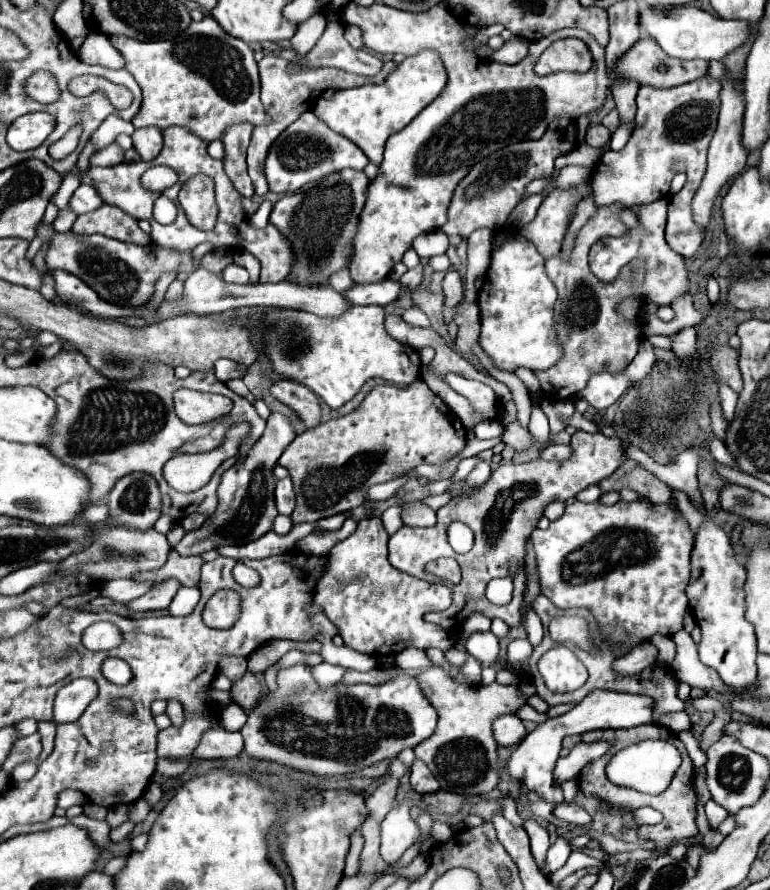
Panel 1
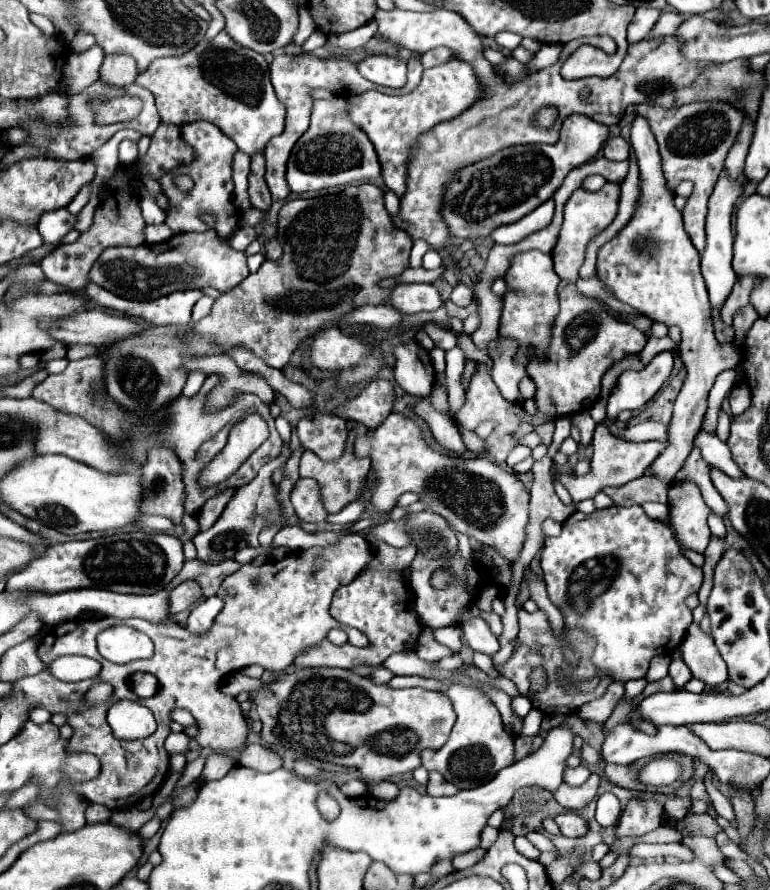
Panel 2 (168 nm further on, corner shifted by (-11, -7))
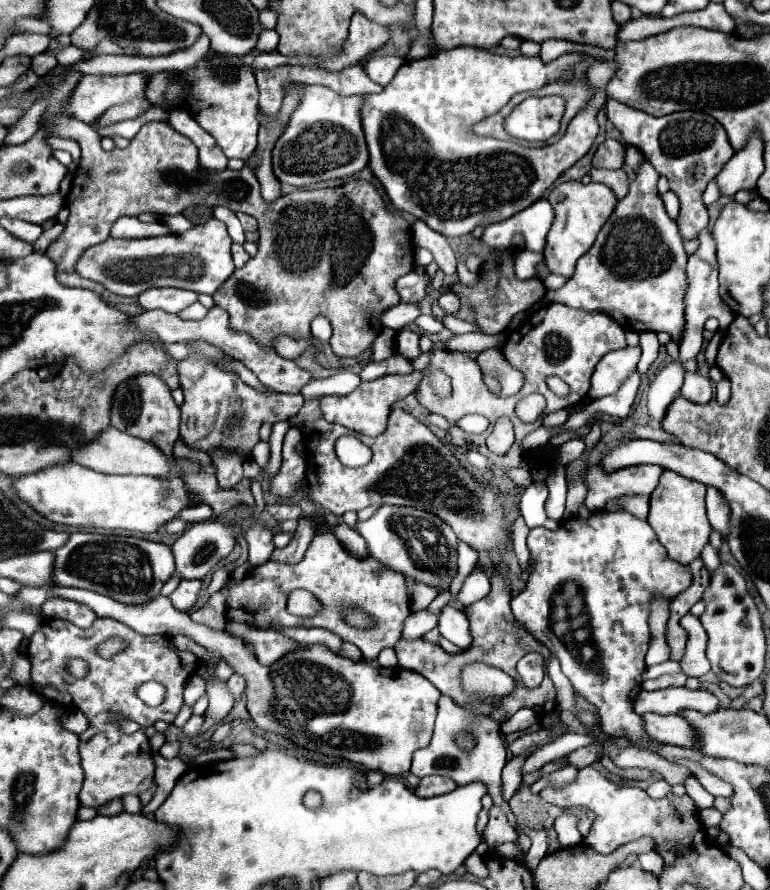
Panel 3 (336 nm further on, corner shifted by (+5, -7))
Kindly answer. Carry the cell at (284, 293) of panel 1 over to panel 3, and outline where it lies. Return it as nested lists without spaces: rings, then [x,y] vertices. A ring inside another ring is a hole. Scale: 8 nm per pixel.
[[[398,303],[392,309],[386,309],[384,313],[380,313],[380,325],[400,331],[402,327],[406,327],[408,323],[412,323],[416,317],[420,315],[418,305],[410,305],[410,303]]]

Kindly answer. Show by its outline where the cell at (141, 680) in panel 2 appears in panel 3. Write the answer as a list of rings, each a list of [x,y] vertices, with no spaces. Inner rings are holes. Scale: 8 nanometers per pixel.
[[[154,681],[140,685],[136,693],[138,693],[138,697],[140,697],[146,705],[150,705],[150,707],[160,705],[162,699],[164,699],[164,687],[162,687],[160,683],[154,683]]]

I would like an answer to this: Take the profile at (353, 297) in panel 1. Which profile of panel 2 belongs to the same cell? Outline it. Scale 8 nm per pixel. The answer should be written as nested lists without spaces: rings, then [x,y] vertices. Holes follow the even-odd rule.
[[[400,283],[390,295],[390,303],[402,313],[436,311],[444,305],[438,289],[430,283]]]

